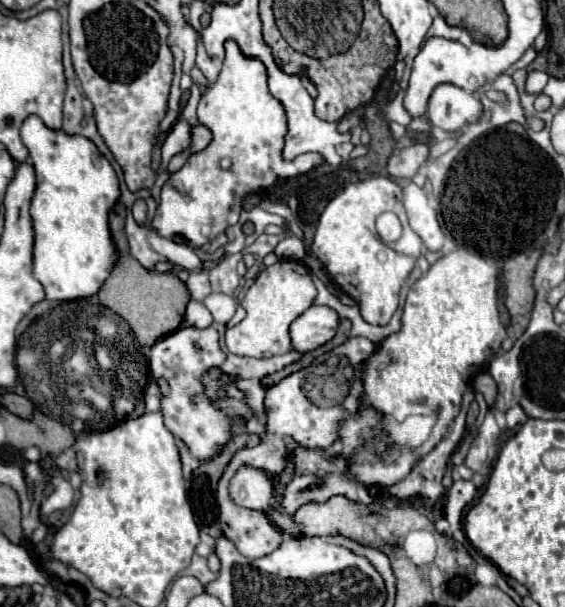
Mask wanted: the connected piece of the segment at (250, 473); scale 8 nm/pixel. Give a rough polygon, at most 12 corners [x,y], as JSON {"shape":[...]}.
{"shape":[[242,467],[230,483],[232,499],[266,511],[270,477]]}

